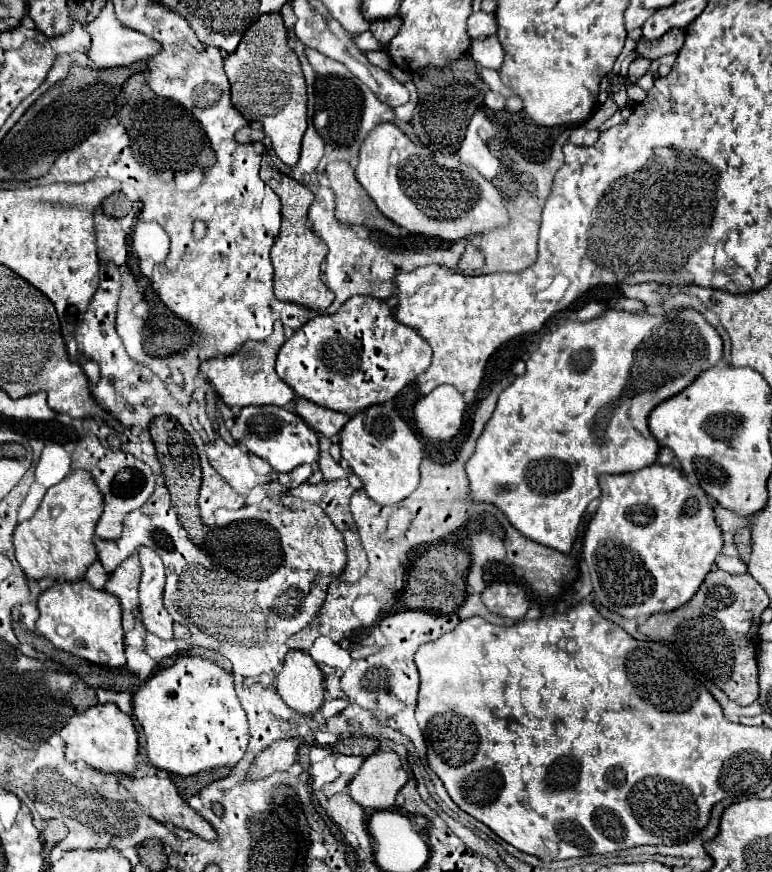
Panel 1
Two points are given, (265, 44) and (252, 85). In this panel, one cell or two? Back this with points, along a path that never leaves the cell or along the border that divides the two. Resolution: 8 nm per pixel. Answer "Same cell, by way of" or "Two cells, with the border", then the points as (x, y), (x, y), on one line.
Same cell, by way of (258, 64)

